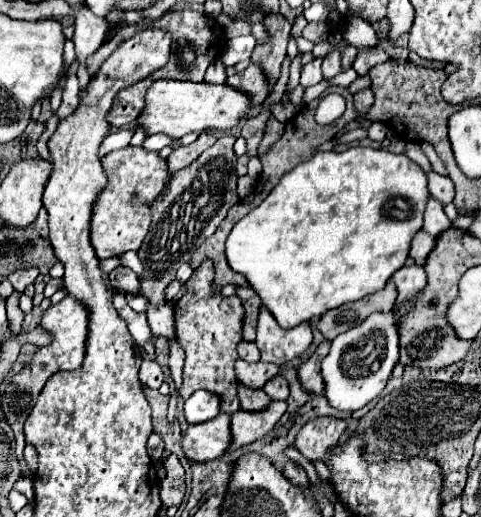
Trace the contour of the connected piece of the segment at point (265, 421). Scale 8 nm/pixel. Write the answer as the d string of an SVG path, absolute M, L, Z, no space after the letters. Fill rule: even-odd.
M271 400L271 404L259 412L249 412L249 410L239 408L231 420L233 422L233 448L229 450L235 450L243 444L263 438L277 424L277 420L283 416L285 410L287 410L287 404L283 400Z

